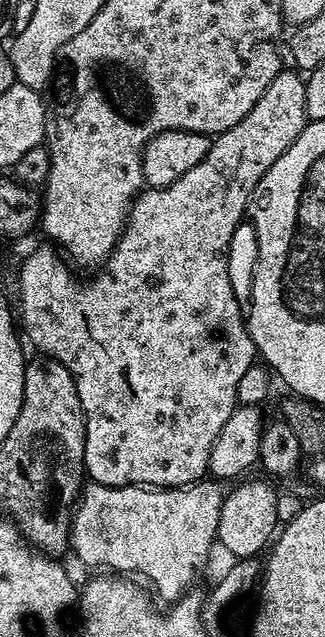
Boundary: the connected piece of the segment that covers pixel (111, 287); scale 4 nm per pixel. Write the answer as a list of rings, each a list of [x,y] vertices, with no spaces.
[[[282,70],[282,71],[281,71],[281,72],[279,72],[279,73],[278,73],[278,75],[277,75],[277,76],[276,76],[276,77],[275,77],[275,78],[274,78],[274,82],[270,82],[270,86],[266,86],[266,94],[262,94],[262,98],[258,98],[258,102],[254,102],[254,110],[250,110],[250,114],[246,114],[246,118],[242,118],[242,122],[238,122],[238,123],[237,123],[237,124],[235,124],[235,125],[234,125],[234,126],[230,126],[230,127],[229,127],[229,128],[227,128],[227,130],[226,130],[226,131],[225,131],[225,132],[222,132],[222,133],[219,133],[219,135],[217,135],[217,136],[216,136],[216,137],[215,137],[215,139],[213,139],[213,140],[212,140],[212,141],[211,141],[211,143],[209,143],[209,146],[208,146],[208,153],[207,153],[207,154],[206,154],[206,158],[202,158],[202,162],[198,162],[198,166],[194,166],[194,167],[192,167],[192,169],[190,169],[190,170],[186,170],[186,174],[182,174],[182,178],[178,178],[178,182],[170,182],[170,186],[166,186],[166,187],[165,187],[165,188],[148,188],[148,189],[147,189],[147,190],[144,190],[144,191],[141,191],[141,193],[140,193],[140,195],[139,195],[139,196],[137,196],[137,198],[136,198],[136,200],[135,200],[135,201],[134,201],[134,202],[133,202],[133,203],[132,203],[132,209],[131,209],[131,210],[130,210],[130,214],[129,214],[129,215],[128,215],[128,225],[127,225],[127,226],[126,226],[126,227],[125,227],[125,228],[124,228],[124,233],[122,233],[122,234],[121,234],[121,235],[120,235],[120,240],[119,240],[119,242],[118,242],[118,243],[117,243],[117,244],[116,244],[116,249],[115,249],[115,250],[114,250],[114,251],[112,251],[112,253],[110,253],[110,255],[109,255],[109,256],[108,256],[108,261],[106,261],[106,262],[105,262],[105,264],[104,264],[104,265],[103,265],[103,266],[102,266],[102,270],[100,270],[100,271],[97,271],[97,272],[96,272],[96,273],[95,273],[95,275],[93,275],[93,276],[96,276],[96,275],[97,275],[97,276],[96,276],[96,277],[94,277],[94,278],[93,278],[93,280],[88,280],[88,281],[86,281],[86,282],[85,282],[85,284],[83,284],[83,282],[82,282],[82,281],[80,281],[80,280],[75,280],[75,278],[74,278],[74,277],[72,277],[72,272],[73,272],[73,269],[72,269],[72,268],[71,268],[71,267],[69,267],[69,265],[68,265],[68,264],[67,264],[67,263],[65,263],[65,261],[64,261],[64,260],[63,260],[63,259],[62,259],[62,256],[61,256],[61,253],[60,253],[60,252],[59,252],[59,251],[57,251],[57,249],[56,249],[56,248],[55,248],[55,247],[52,247],[52,246],[47,246],[47,247],[48,247],[48,248],[36,248],[36,249],[34,249],[34,250],[33,250],[33,252],[32,252],[32,253],[30,253],[30,254],[29,254],[29,256],[28,256],[28,257],[26,257],[26,258],[25,258],[25,260],[24,260],[24,265],[22,265],[22,266],[21,266],[21,268],[20,268],[20,312],[19,312],[19,308],[18,308],[18,320],[19,320],[19,323],[20,323],[20,324],[21,324],[21,325],[22,325],[22,332],[23,332],[23,335],[24,335],[24,336],[25,336],[25,337],[26,337],[26,340],[27,340],[27,336],[26,336],[26,335],[28,335],[28,340],[29,340],[29,342],[30,342],[30,343],[32,343],[32,344],[33,344],[33,346],[34,346],[34,347],[36,347],[36,349],[35,349],[35,351],[36,351],[36,352],[37,352],[37,353],[40,353],[40,354],[43,354],[43,355],[46,355],[46,356],[52,356],[52,357],[53,357],[53,358],[54,358],[54,359],[55,359],[55,360],[57,360],[57,361],[58,361],[58,362],[62,362],[62,363],[63,363],[63,364],[64,364],[64,365],[66,365],[66,367],[68,367],[68,369],[69,369],[69,370],[70,370],[70,374],[71,374],[71,375],[72,375],[72,377],[73,377],[73,378],[74,378],[74,382],[75,382],[75,383],[76,383],[76,389],[77,389],[77,390],[78,390],[78,398],[79,398],[79,399],[80,399],[80,401],[81,401],[81,402],[82,402],[82,410],[83,410],[83,411],[84,411],[84,425],[85,425],[85,426],[86,426],[86,438],[85,438],[85,439],[84,439],[84,470],[85,470],[85,473],[86,473],[86,476],[87,476],[87,479],[88,479],[88,480],[89,480],[89,481],[91,481],[91,483],[93,483],[93,484],[101,484],[101,485],[102,485],[102,486],[114,486],[114,487],[115,487],[115,488],[126,488],[126,487],[129,487],[129,486],[147,486],[147,487],[149,487],[149,488],[180,488],[180,487],[182,487],[182,485],[183,485],[183,484],[195,484],[195,483],[196,483],[196,481],[198,481],[198,480],[203,480],[203,479],[205,479],[205,476],[206,476],[206,473],[207,473],[207,472],[208,472],[208,463],[209,463],[209,462],[210,462],[210,450],[211,450],[211,449],[212,449],[212,447],[213,447],[213,446],[214,446],[214,438],[218,438],[218,434],[219,434],[219,433],[220,433],[220,431],[221,431],[221,430],[222,430],[222,426],[226,426],[226,422],[227,422],[227,421],[228,421],[228,419],[229,419],[229,418],[230,418],[230,414],[231,414],[231,413],[232,413],[232,412],[234,412],[234,411],[236,411],[236,409],[237,409],[237,407],[238,407],[238,405],[237,405],[237,403],[236,403],[236,395],[237,395],[237,394],[238,394],[238,382],[239,382],[239,381],[240,381],[240,379],[242,379],[242,374],[246,374],[246,370],[250,370],[250,369],[251,369],[251,368],[253,368],[253,367],[254,367],[254,365],[255,365],[255,364],[256,364],[256,363],[257,363],[257,360],[258,360],[258,353],[257,353],[257,350],[256,350],[256,347],[255,347],[255,346],[254,346],[254,342],[253,342],[253,341],[252,341],[252,339],[251,339],[251,338],[250,338],[250,334],[249,334],[249,333],[248,333],[248,326],[247,326],[247,323],[246,323],[246,316],[245,316],[245,313],[244,313],[244,312],[243,312],[243,311],[242,311],[242,304],[241,304],[241,301],[240,301],[240,304],[239,304],[239,302],[238,302],[238,301],[236,301],[236,288],[235,288],[235,286],[234,286],[234,285],[232,285],[232,276],[231,276],[231,274],[230,274],[230,273],[228,273],[228,247],[230,247],[230,246],[231,246],[231,244],[232,244],[232,239],[234,239],[234,238],[235,238],[235,236],[236,236],[236,227],[238,227],[238,226],[239,226],[239,224],[240,224],[240,219],[242,219],[242,218],[243,218],[243,216],[244,216],[244,219],[245,219],[245,216],[246,216],[246,213],[247,213],[247,212],[248,212],[248,211],[249,211],[249,208],[250,208],[250,205],[251,205],[251,202],[252,202],[252,195],[253,195],[253,194],[254,194],[254,190],[255,190],[255,189],[256,189],[256,187],[257,187],[257,186],[258,186],[258,182],[259,182],[259,181],[260,181],[260,180],[261,180],[261,179],[262,179],[262,178],[263,178],[263,177],[264,177],[264,175],[265,175],[265,174],[266,174],[266,170],[270,170],[270,166],[274,166],[274,162],[278,162],[278,158],[282,158],[282,154],[286,154],[286,150],[287,150],[287,149],[288,149],[288,147],[289,147],[289,146],[290,146],[290,145],[291,145],[291,144],[293,144],[293,143],[294,143],[294,141],[296,141],[296,139],[297,139],[297,138],[298,138],[298,134],[302,134],[302,130],[303,130],[303,129],[304,129],[304,126],[305,126],[305,124],[307,124],[307,123],[309,123],[309,119],[308,119],[308,115],[307,115],[307,114],[306,114],[306,86],[305,86],[305,85],[304,85],[304,81],[305,81],[305,77],[304,77],[304,76],[303,76],[303,75],[301,75],[301,73],[300,73],[300,72],[299,72],[299,71],[296,71],[296,70],[291,70],[291,71],[292,71],[292,72],[288,72],[288,70]]]

